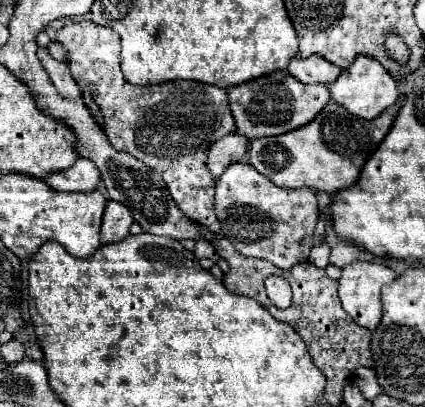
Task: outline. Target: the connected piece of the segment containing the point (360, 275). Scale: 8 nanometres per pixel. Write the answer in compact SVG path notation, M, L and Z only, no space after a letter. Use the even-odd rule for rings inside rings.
M356 260L352 264L348 264L346 268L342 268L342 276L340 276L340 286L338 286L338 298L342 302L342 308L352 316L354 322L358 322L360 326L374 330L380 324L382 318L382 304L380 304L380 288L384 284L392 284L396 280L396 272L376 264L376 262L362 262Z

